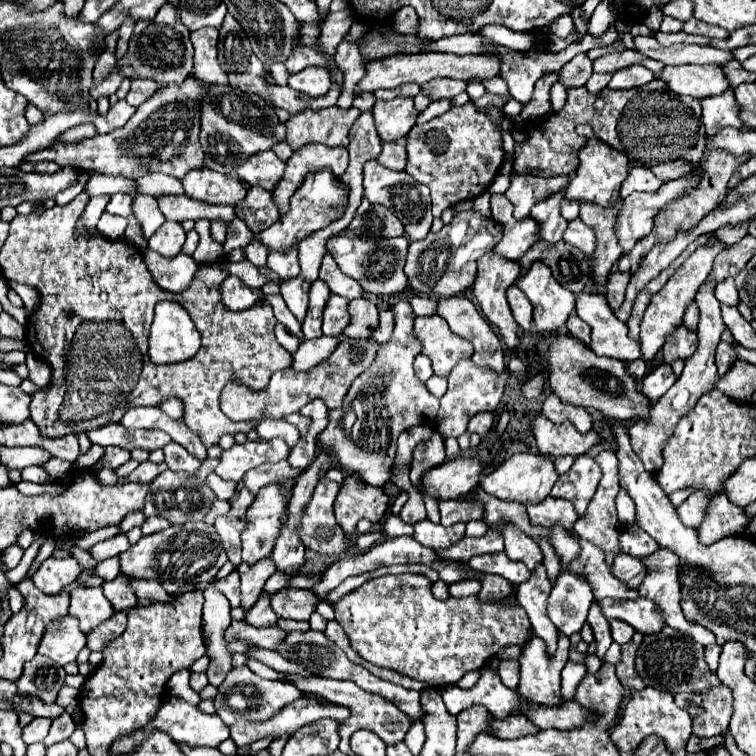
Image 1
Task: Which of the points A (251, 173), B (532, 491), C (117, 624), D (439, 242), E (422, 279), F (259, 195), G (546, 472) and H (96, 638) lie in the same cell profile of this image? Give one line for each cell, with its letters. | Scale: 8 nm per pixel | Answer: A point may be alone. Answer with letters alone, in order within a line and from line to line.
A
B G
C H
D E
F

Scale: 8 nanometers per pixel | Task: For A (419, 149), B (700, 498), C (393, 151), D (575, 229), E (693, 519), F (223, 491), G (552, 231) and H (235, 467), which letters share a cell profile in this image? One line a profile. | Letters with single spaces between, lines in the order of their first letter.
A
B E
C
D
F
G
H

